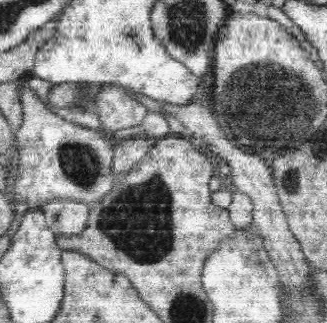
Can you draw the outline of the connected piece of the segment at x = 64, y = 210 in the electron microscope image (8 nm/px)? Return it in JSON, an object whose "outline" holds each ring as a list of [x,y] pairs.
{"outline":[[[54,199],[42,211],[55,235],[78,235],[85,230],[92,208],[66,199]]]}

